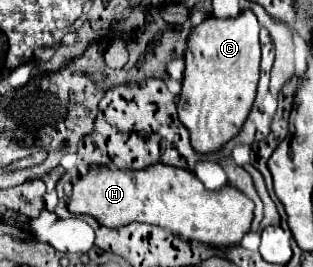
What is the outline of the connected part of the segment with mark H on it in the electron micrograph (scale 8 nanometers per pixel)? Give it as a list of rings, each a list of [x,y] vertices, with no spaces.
[[[152,164],[144,170],[90,170],[74,182],[68,210],[72,214],[88,214],[108,228],[144,222],[166,228],[180,238],[218,248],[240,244],[254,218],[254,202],[234,186],[206,190],[194,172],[166,164]]]

